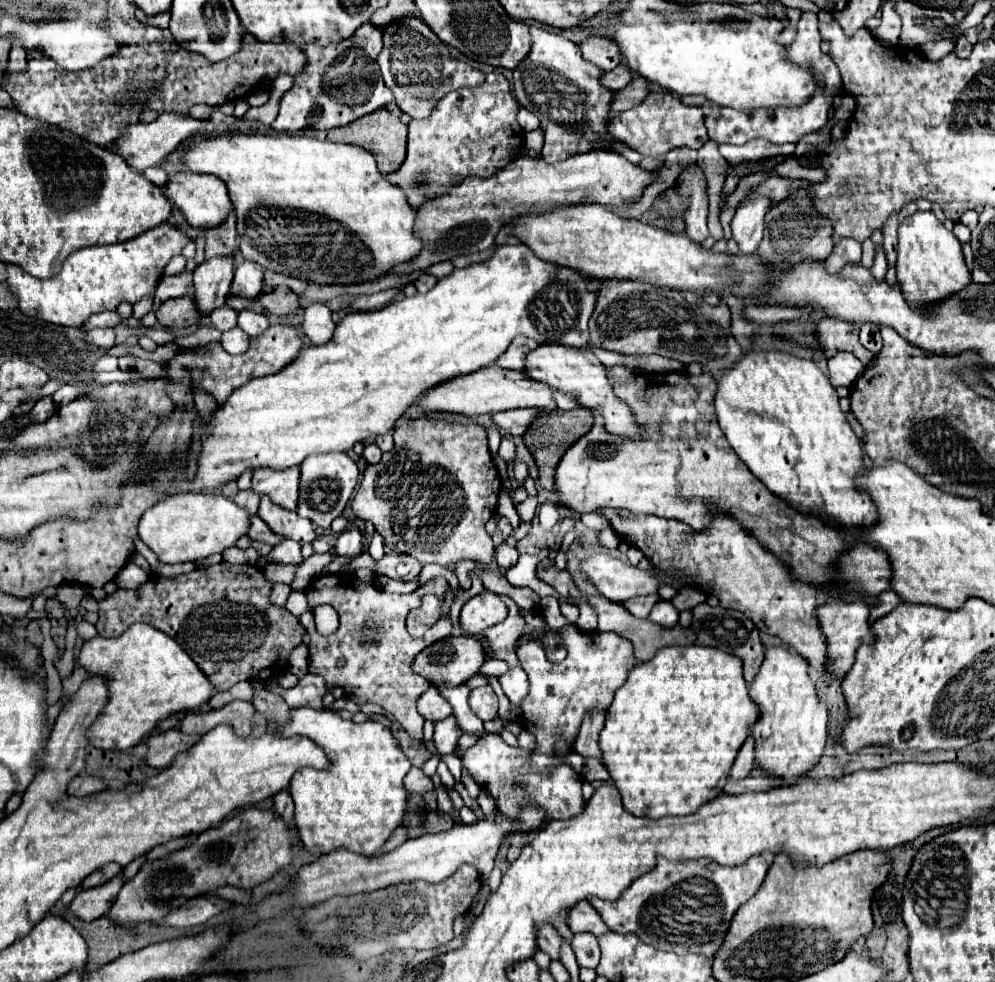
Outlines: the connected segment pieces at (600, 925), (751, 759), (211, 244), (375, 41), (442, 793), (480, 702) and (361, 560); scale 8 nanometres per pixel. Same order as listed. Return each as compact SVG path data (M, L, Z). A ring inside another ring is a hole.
M580 901L578 905L574 905L574 909L570 909L570 913L568 913L568 927L574 933L588 931L588 933L594 933L596 937L600 937L600 935L610 931L606 927L606 923L602 921L600 913L588 901Z
M748 737L746 743L742 745L734 765L732 765L732 771L730 771L730 779L732 781L742 781L750 775L750 771L754 769L756 765L756 757L754 757L754 737Z
M234 209L230 211L228 219L222 225L206 229L204 239L206 239L206 257L218 257L218 255L224 257L226 253L234 253L234 249L238 249Z
M366 21L356 33L326 47L302 45L308 65L306 73L294 77L294 85L280 99L280 111L272 129L276 133L296 133L300 129L334 129L364 117L376 109L386 107L394 95L386 89L378 67L378 53L382 49L382 31Z
M435 774L434 776L431 777L431 780L436 788L437 792L437 802L438 802L438 810L443 811L444 813L448 814L451 816L453 819L454 823L457 825L465 825L463 821L461 820L459 811L455 810L453 808L452 802L450 800L450 797L448 793L445 791L444 786L441 783L441 780L438 776L438 774Z
M490 685L472 689L470 697L468 697L468 703L470 703L472 713L478 715L482 721L494 719L496 713L498 713L498 697L496 697L496 693L492 691Z
M368 552L362 553L360 556L354 558L350 562L351 567L356 570L359 568L368 568L376 573L376 561L370 556Z

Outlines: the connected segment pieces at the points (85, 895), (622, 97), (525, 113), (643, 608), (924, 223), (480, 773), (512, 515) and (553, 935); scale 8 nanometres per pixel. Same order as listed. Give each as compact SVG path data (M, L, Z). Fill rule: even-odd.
M122 873L118 877L114 877L114 881L108 881L106 885L100 885L100 887L88 889L88 891L80 891L74 897L74 901L68 905L68 911L72 915L76 915L80 921L94 921L108 913L120 887L122 887Z
M642 77L634 79L630 85L626 85L620 91L614 91L614 99L610 103L610 115L618 115L620 111L632 109L634 105L638 105L638 101L642 101L642 97L648 93L648 83L642 81Z
M520 107L520 111L518 111L518 123L522 125L522 129L524 129L524 131L538 129L538 125L540 125L538 117L536 117L532 111L528 111L526 107Z
M654 593L654 595L646 595L646 597L632 597L632 599L626 599L622 603L622 607L626 607L634 617L640 617L640 619L646 619L650 609L656 605L660 597Z
M916 211L906 217L898 227L898 259L896 259L896 275L902 285L902 293L910 305L918 305L918 309L926 309L930 301L938 301L964 289L970 283L970 273L966 269L960 241L948 231L934 215L934 211Z
M566 625L558 631L558 637L568 653L562 663L548 661L546 647L540 641L530 641L516 649L520 665L528 673L528 681L530 681L530 691L520 703L522 721L524 721L524 729L534 735L536 747L530 751L522 749L522 747L510 747L508 743L502 741L500 735L484 735L474 747L470 747L462 753L462 765L466 767L466 771L474 777L474 781L480 785L480 789L486 791L496 801L496 809L512 821L518 819L524 803L534 803L546 813L542 825L546 825L548 821L554 821L554 819L568 819L568 817L582 813L582 809L586 805L584 797L582 797L582 777L566 763L566 757L574 749L574 741L578 737L582 719L590 711L608 709L612 703L614 691L626 681L628 671L638 663L634 657L632 643L612 631L608 631L608 633L594 631L590 635L590 633L580 631L576 625Z
M500 492L498 497L497 513L506 517L510 521L514 530L518 528L520 518L513 507L510 497L504 492Z
M546 925L546 929L542 929L542 933L538 933L538 949L548 953L550 959L560 961L562 937L560 937L560 933L552 925Z

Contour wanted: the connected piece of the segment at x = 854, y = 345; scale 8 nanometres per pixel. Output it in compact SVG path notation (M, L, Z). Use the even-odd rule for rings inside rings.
M828 317L820 319L816 325L816 335L826 357L836 355L838 351L850 351L864 365L868 365L868 361L874 359L874 355L860 345L858 331L860 331L860 325L850 325L846 321L842 323L838 319L828 319Z

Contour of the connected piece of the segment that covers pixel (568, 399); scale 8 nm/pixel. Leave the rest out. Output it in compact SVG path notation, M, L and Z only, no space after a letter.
M554 391L553 395L558 408L562 410L570 410L581 407L581 405L578 403L578 400L576 399L576 396L572 395L572 393Z

